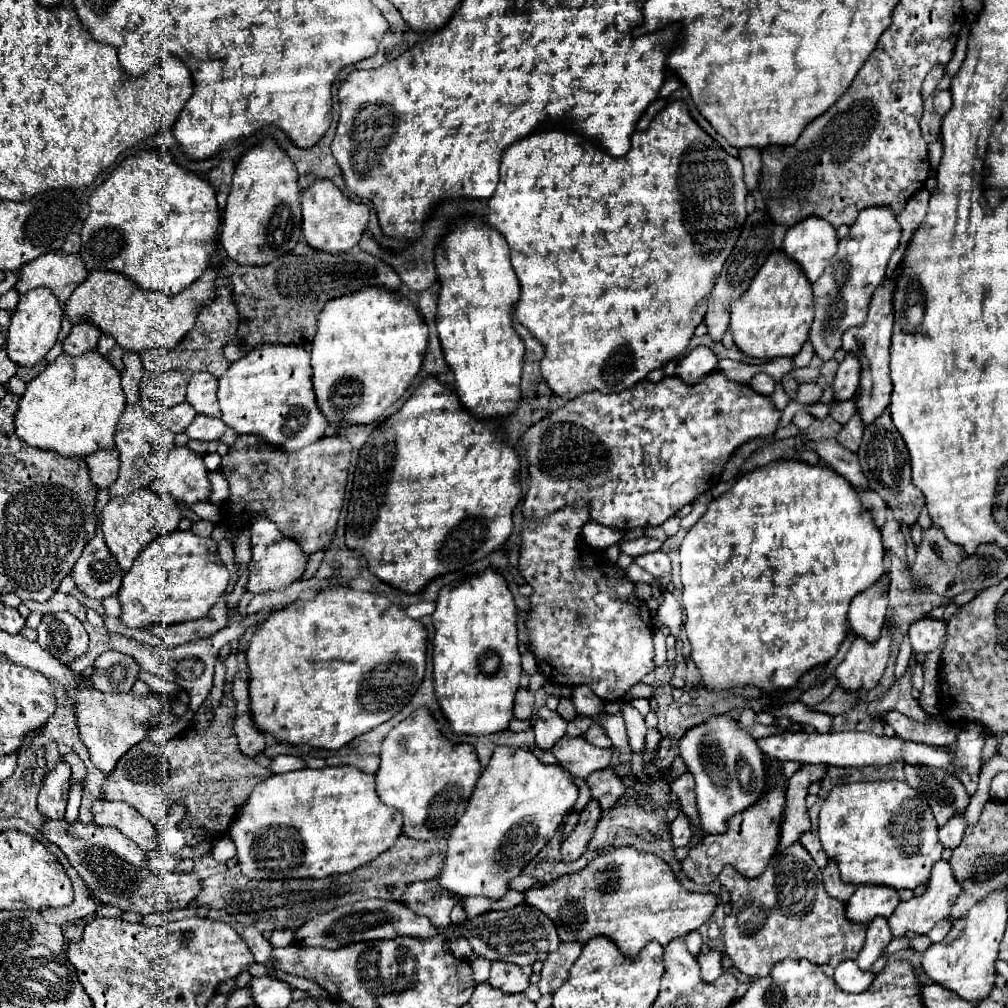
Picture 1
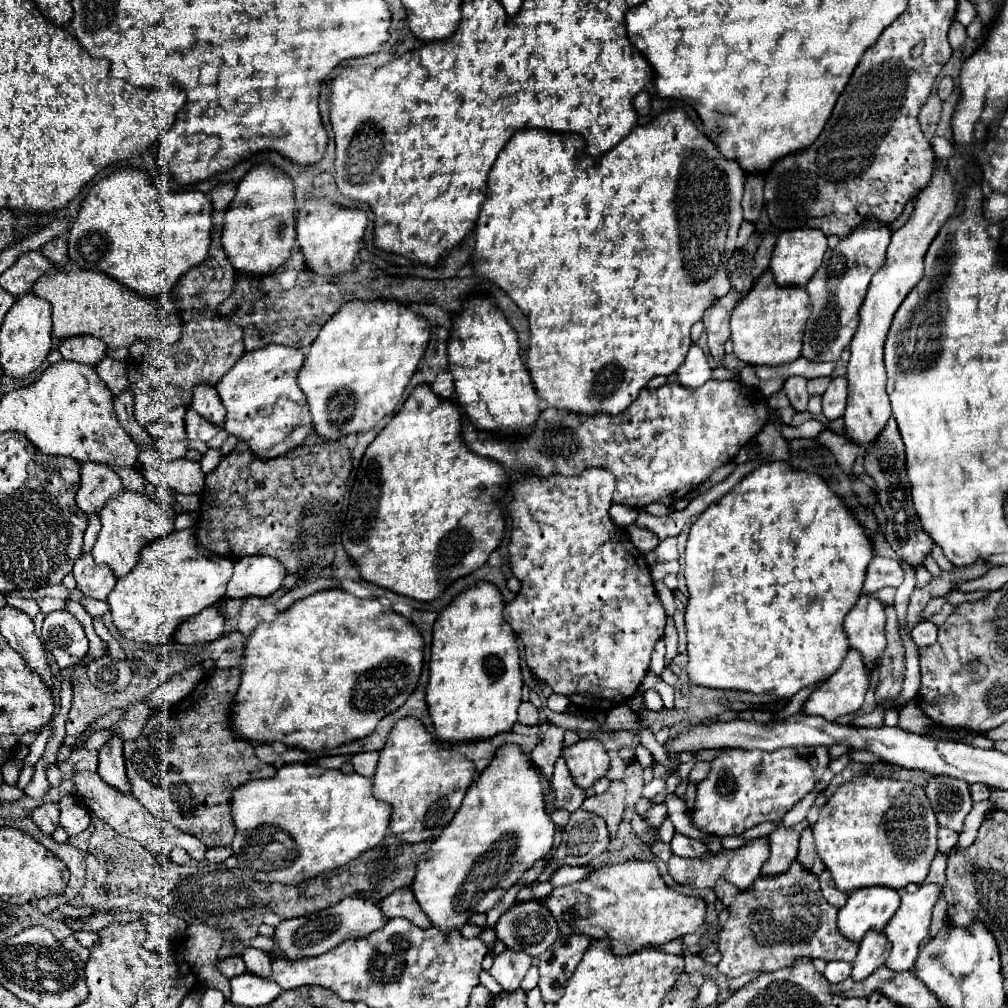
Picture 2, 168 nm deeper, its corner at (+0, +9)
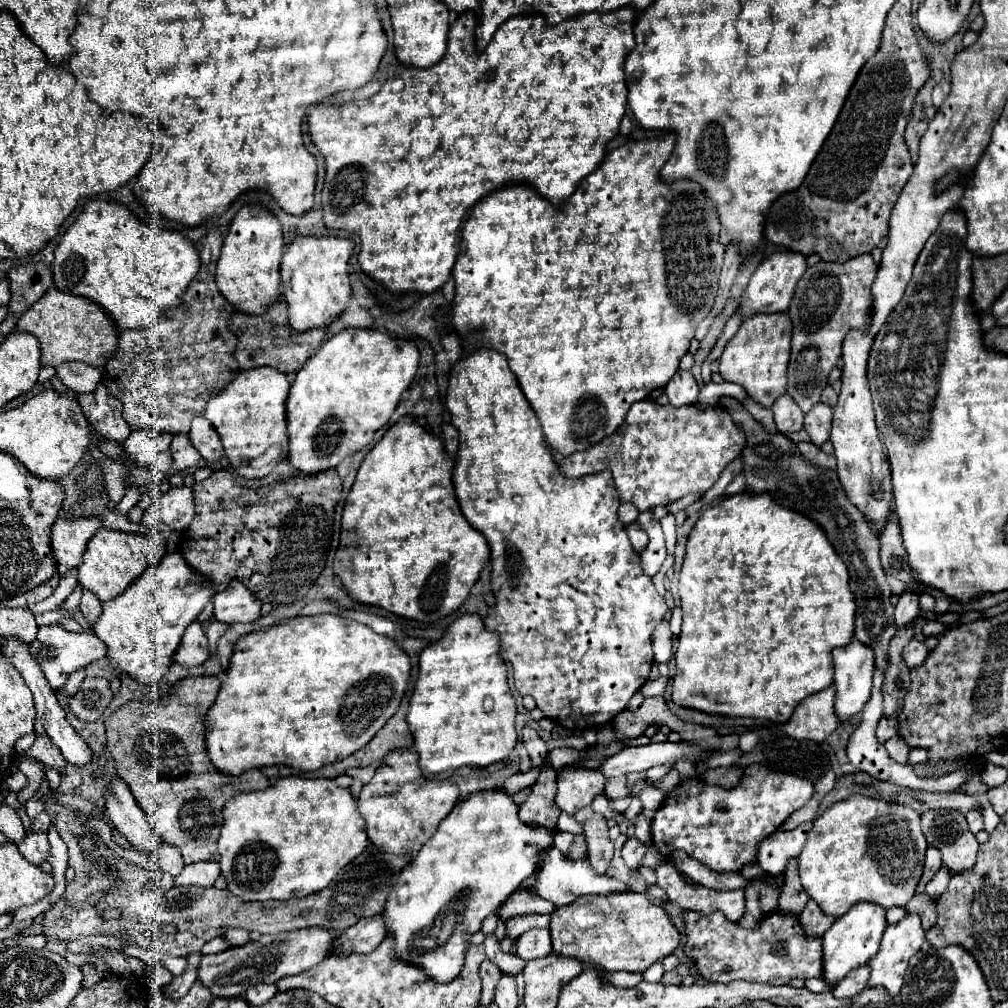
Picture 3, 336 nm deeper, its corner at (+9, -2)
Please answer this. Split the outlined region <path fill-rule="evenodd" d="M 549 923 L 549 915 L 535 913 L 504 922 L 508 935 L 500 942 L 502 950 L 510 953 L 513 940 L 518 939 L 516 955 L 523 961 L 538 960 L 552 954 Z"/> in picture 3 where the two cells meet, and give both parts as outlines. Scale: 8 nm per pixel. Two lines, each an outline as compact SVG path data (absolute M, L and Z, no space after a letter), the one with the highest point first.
M530 914L513 917L507 922L504 922L507 936L500 942L504 952L510 953L510 948L513 940L518 939L521 934L531 930L532 928L548 928L550 923L549 915Z
M532 928L519 936L516 955L523 961L538 960L552 954L552 941L548 928Z

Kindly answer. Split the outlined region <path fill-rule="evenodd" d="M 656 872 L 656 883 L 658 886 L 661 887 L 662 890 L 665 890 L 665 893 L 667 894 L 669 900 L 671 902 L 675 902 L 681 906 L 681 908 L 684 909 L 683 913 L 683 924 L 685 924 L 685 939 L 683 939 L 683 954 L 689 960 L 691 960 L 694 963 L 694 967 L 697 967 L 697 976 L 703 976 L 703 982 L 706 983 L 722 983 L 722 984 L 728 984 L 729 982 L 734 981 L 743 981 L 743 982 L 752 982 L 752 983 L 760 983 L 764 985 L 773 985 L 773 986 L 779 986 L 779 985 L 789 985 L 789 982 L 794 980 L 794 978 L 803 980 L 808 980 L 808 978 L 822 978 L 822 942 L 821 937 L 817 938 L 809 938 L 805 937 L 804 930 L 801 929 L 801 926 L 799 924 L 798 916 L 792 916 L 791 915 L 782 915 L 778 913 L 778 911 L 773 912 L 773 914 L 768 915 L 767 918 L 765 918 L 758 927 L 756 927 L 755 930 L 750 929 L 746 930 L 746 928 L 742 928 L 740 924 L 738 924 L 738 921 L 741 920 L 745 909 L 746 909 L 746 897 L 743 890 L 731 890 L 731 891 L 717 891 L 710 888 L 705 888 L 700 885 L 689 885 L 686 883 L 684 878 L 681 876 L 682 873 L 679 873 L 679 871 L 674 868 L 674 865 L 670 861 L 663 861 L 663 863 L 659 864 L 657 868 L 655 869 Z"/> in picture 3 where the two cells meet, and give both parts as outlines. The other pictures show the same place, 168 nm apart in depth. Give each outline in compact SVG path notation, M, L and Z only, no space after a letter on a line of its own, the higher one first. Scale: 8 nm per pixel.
M670 861L655 869L656 883L665 890L669 900L684 910L708 915L720 912L730 922L738 923L746 909L743 890L717 891L700 885L689 885Z
M684 910L685 939L683 954L697 967L703 982L728 984L734 981L764 985L789 985L794 978L822 978L821 937L805 937L798 916L782 915L778 911L768 915L755 930L730 922L724 914L703 915Z

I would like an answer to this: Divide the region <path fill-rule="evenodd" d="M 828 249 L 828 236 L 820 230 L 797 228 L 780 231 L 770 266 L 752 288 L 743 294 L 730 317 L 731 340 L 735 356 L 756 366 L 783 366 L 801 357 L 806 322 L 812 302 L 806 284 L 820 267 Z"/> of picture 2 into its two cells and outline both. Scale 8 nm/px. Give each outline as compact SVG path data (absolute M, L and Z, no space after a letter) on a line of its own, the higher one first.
M804 227L780 231L774 246L769 269L779 285L806 286L812 275L820 267L827 249L828 236L820 230Z
M770 269L755 278L752 288L743 294L730 317L731 340L735 356L756 366L783 366L801 357L806 322L812 302L805 286L779 285Z

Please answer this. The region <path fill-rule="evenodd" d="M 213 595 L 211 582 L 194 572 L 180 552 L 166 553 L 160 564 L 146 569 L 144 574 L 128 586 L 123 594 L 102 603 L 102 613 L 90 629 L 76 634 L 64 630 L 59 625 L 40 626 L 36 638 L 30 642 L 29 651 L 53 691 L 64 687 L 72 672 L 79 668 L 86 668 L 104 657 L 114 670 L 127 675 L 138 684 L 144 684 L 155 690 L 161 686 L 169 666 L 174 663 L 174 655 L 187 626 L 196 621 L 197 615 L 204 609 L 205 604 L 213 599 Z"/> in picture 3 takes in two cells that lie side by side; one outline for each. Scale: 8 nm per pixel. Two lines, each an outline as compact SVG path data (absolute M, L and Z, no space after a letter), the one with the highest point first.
M180 552L166 553L160 564L146 569L123 594L102 603L102 613L90 630L103 641L106 646L106 659L114 670L155 690L161 686L169 666L174 663L174 655L187 626L196 621L197 615L204 609L205 604L213 599L213 595L211 582L194 572Z
M44 625L38 627L36 638L30 642L29 651L35 663L43 671L53 691L64 687L69 675L79 668L86 668L89 664L106 657L106 646L96 637L92 630L87 629L79 634L68 632L59 625Z

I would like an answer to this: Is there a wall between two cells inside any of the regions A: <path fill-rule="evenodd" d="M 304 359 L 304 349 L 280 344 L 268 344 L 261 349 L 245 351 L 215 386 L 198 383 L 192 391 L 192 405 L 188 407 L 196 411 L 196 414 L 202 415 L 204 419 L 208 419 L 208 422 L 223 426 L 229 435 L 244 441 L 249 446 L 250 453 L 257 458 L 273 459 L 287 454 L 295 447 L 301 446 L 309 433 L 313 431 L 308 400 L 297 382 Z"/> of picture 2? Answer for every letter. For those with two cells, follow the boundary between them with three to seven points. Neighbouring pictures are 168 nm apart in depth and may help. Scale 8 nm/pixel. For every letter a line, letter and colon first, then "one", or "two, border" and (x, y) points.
A: two, border (215, 386), (216, 394), (224, 408), (223, 425)

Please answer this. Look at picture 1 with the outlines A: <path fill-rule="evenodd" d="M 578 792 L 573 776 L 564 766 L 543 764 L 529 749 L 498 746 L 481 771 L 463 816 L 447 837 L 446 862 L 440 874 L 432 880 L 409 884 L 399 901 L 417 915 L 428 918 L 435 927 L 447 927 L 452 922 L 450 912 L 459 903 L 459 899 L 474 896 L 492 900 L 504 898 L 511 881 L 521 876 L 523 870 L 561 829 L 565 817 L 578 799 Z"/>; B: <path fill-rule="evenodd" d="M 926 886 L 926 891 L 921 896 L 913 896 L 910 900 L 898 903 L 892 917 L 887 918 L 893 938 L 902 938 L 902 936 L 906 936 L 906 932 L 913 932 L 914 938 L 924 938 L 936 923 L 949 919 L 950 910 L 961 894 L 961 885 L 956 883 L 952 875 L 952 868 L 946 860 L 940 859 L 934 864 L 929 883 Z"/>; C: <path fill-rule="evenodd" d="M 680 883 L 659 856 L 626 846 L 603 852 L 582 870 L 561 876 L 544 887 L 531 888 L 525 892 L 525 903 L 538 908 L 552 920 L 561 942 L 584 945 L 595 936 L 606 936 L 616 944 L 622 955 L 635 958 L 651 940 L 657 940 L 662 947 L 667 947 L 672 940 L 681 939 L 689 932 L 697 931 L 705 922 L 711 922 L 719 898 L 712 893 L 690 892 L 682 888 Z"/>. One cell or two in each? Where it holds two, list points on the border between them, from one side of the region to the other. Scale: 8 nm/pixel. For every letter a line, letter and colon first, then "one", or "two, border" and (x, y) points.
A: two, border (437, 878), (437, 885), (442, 890), (446, 890), (459, 898)
B: one
C: one

